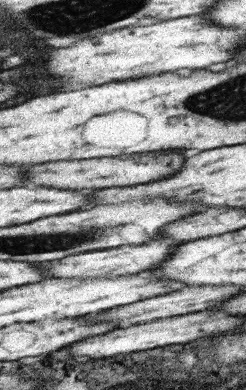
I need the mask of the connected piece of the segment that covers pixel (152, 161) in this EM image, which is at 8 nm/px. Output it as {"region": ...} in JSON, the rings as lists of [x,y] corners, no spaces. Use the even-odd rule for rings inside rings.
{"region":[[[135,154],[127,158],[91,158],[91,160],[73,160],[73,162],[51,162],[39,164],[29,170],[29,176],[35,184],[45,186],[63,186],[63,189],[77,188],[111,188],[111,186],[135,186],[135,184],[149,184],[163,180],[175,174],[183,166],[181,154]]]}

